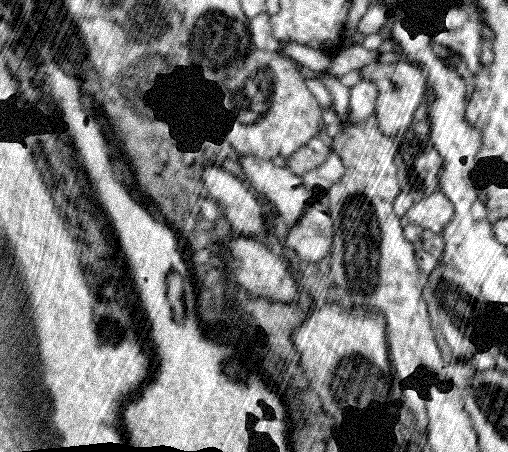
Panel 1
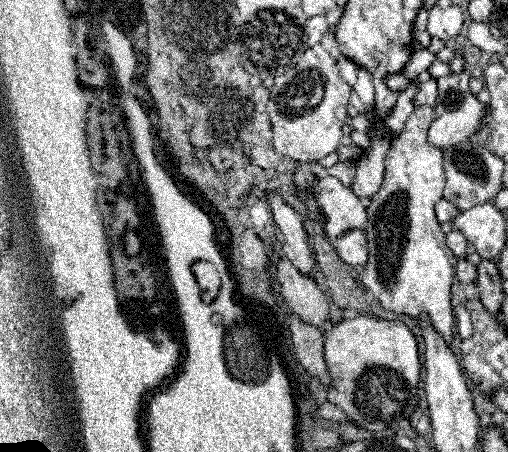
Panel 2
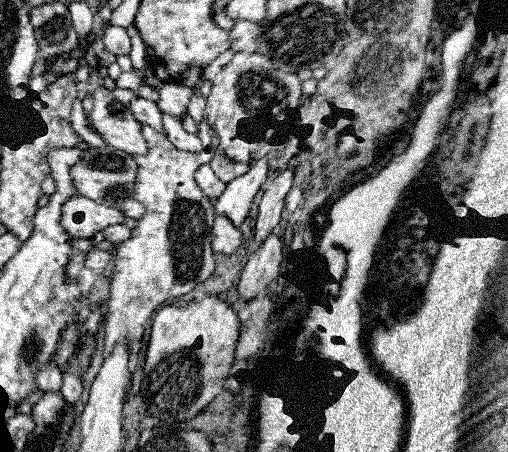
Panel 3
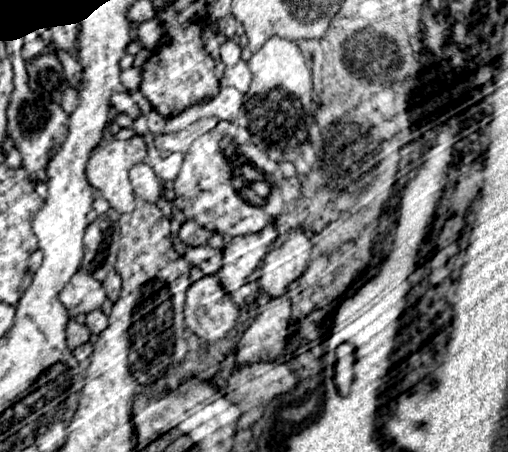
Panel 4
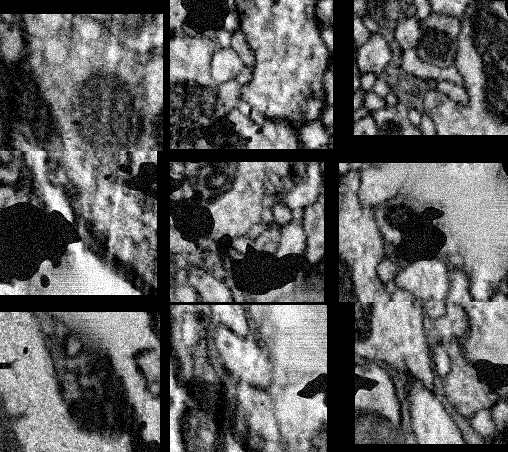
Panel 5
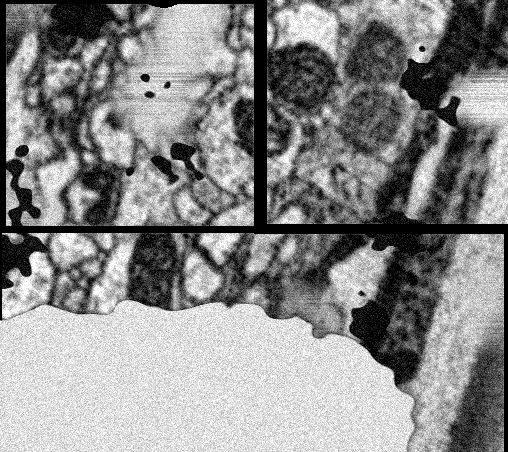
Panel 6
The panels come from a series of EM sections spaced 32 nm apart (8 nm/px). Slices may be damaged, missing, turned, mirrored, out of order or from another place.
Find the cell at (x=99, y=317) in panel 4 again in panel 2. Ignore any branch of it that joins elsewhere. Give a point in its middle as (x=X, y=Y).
(x=456, y=242)

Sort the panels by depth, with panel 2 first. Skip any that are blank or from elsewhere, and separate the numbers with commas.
2, 5, 3, 6, 1, 4

